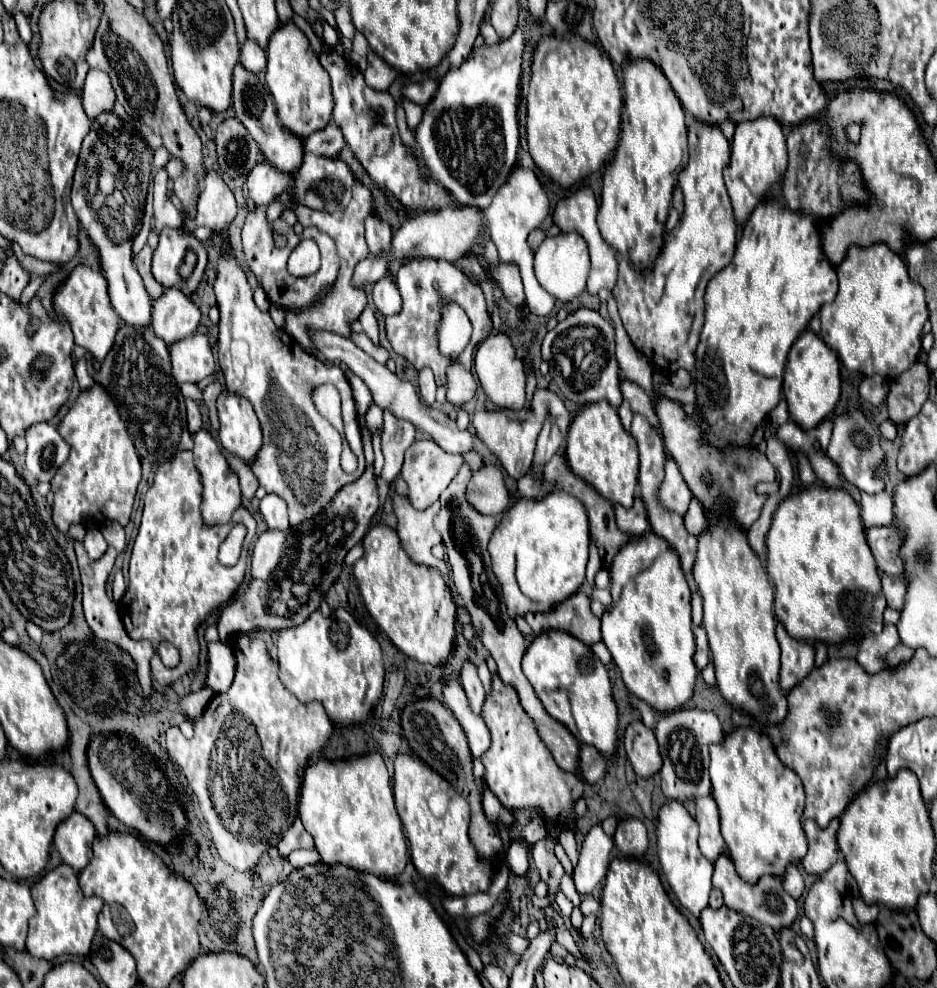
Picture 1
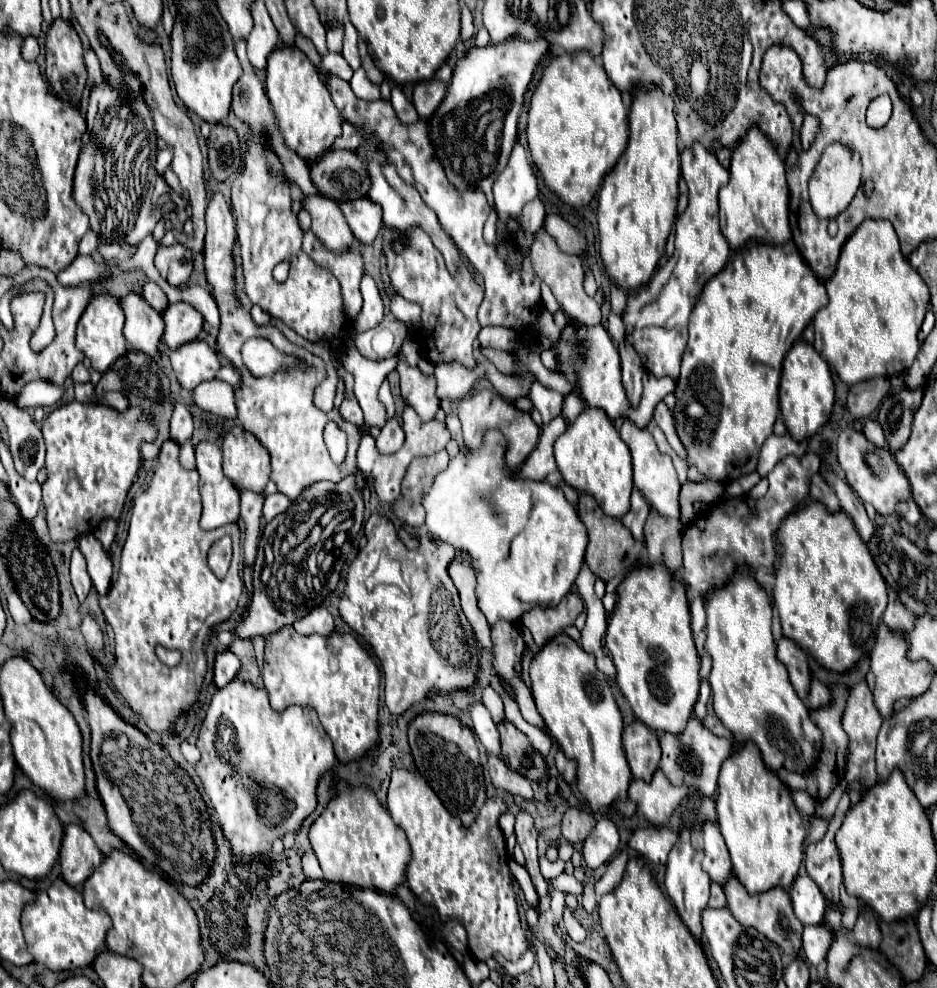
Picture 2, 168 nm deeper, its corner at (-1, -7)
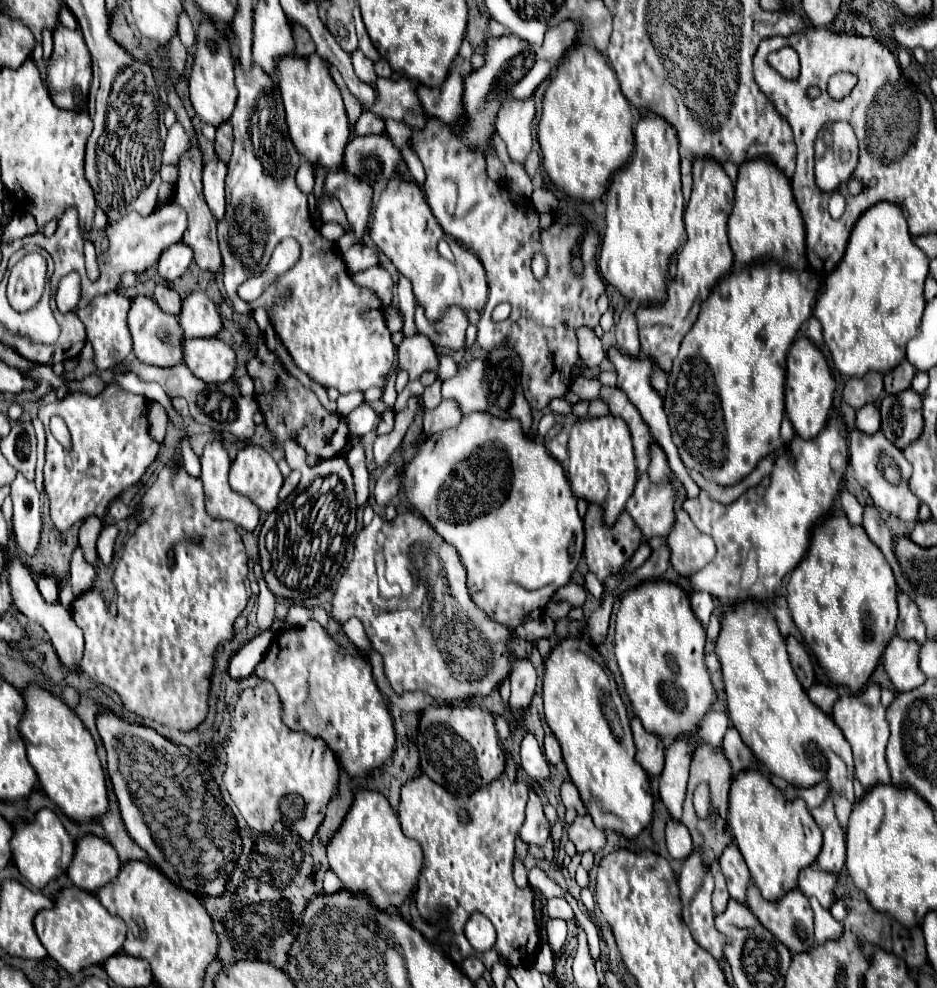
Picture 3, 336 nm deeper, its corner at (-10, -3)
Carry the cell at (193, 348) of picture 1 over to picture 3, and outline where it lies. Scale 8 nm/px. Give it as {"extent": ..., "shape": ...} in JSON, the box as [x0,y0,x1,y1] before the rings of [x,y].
{"extent":[184,337,236,383],"shape":[[[218,337],[184,339],[184,365],[206,383],[226,383],[236,371],[236,355]]]}

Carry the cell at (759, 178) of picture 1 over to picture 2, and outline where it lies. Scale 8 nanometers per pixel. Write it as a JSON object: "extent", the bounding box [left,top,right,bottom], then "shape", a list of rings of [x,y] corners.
{"extent":[719,125,791,249],"shape":[[[753,125],[747,135],[735,145],[729,173],[729,183],[719,191],[719,217],[721,231],[731,249],[739,249],[749,241],[763,241],[773,245],[785,243],[791,237],[785,163],[779,157],[775,145],[757,125]]]}

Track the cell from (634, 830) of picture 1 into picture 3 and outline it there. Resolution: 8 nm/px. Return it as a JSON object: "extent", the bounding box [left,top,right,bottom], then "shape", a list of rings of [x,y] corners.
{"extent":[566,815,606,853],"shape":[[[588,815],[576,817],[570,825],[566,825],[566,831],[568,831],[568,839],[576,845],[578,853],[584,853],[584,851],[596,853],[606,845],[604,831],[598,829]]]}

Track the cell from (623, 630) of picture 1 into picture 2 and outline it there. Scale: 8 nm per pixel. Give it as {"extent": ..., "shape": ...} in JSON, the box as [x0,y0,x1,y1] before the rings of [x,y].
{"extent":[605,565,701,733],"shape":[[[665,565],[631,569],[617,587],[617,605],[607,619],[605,641],[633,713],[653,731],[681,733],[693,713],[701,681],[685,585],[675,583]]]}

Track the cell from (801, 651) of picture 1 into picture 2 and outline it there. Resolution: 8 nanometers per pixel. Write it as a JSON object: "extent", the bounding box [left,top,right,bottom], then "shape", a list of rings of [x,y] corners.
{"extent":[777,637,811,701],"shape":[[[783,637],[777,643],[777,659],[785,665],[793,689],[805,701],[809,697],[809,687],[811,687],[811,671],[805,651],[795,641]]]}

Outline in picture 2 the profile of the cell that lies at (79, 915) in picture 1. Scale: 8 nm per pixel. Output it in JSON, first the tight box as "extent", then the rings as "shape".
{"extent":[21,877,111,971],"shape":[[[57,877],[47,889],[37,893],[37,899],[25,905],[21,915],[25,941],[33,959],[51,971],[77,969],[93,963],[97,949],[105,943],[105,933],[111,929],[111,917],[103,909],[87,909],[81,891]]]}

